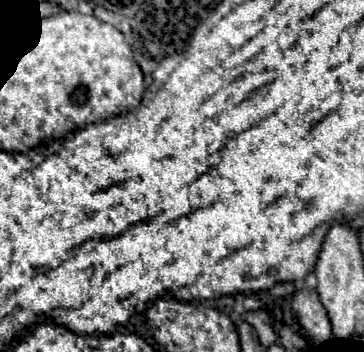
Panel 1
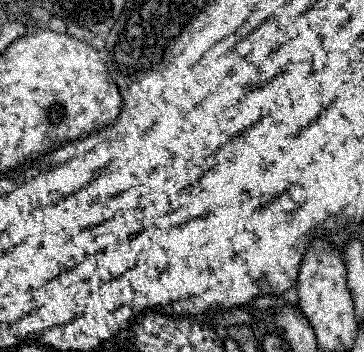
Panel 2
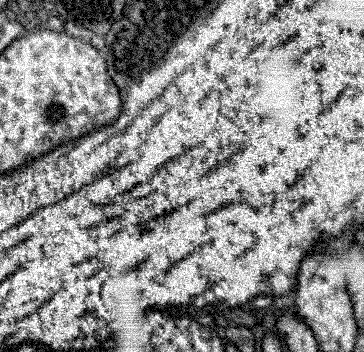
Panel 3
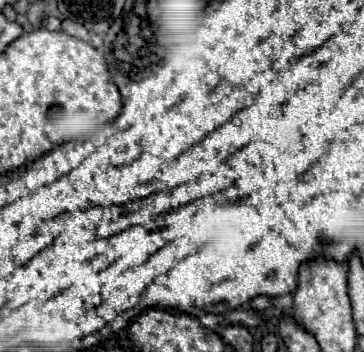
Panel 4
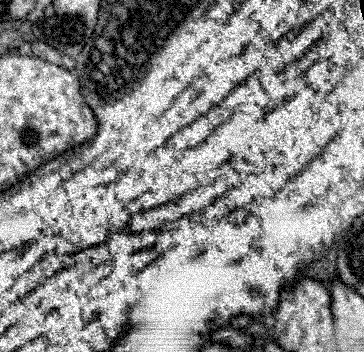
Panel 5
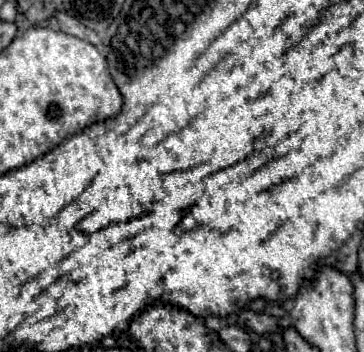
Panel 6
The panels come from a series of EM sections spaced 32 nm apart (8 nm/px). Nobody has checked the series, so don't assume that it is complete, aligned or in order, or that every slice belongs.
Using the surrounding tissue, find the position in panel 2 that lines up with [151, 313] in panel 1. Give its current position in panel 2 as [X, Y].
[136, 329]

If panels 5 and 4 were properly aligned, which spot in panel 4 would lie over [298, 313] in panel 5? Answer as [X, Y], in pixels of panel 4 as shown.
[316, 297]

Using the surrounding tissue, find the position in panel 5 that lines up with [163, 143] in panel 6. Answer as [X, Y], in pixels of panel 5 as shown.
[139, 164]

